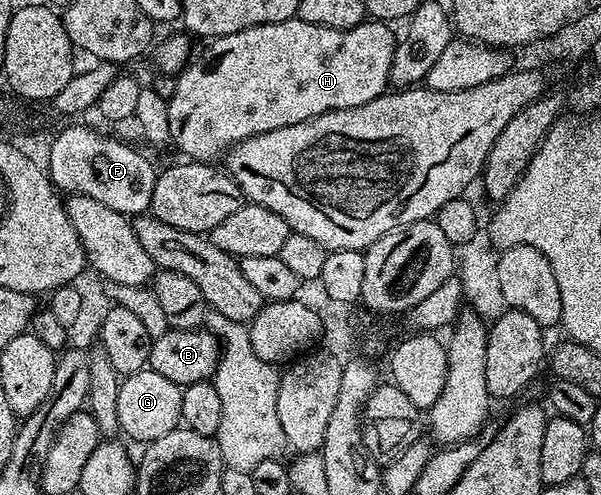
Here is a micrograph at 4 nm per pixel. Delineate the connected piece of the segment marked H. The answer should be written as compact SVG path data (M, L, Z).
M294 18L216 37L210 43L213 45L209 52L221 56L221 61L216 64L209 60L204 64L194 59L176 77L173 96L168 97L169 140L189 155L186 157L209 162L220 148L228 149L240 140L283 126L295 126L304 120L314 120L324 112L363 106L385 95L390 87L389 75L399 43L399 36L389 28L392 27L386 21L372 18L354 28L315 26Z

